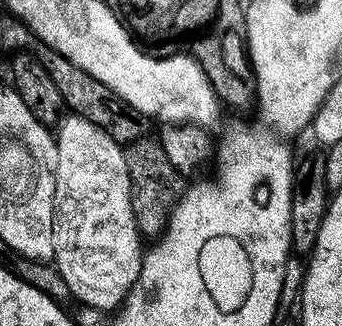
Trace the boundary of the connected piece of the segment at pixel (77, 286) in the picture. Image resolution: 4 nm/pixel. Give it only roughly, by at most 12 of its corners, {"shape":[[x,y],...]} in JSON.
{"shape":[[88,118],[56,128],[52,264],[79,305],[138,281],[123,145]]}

